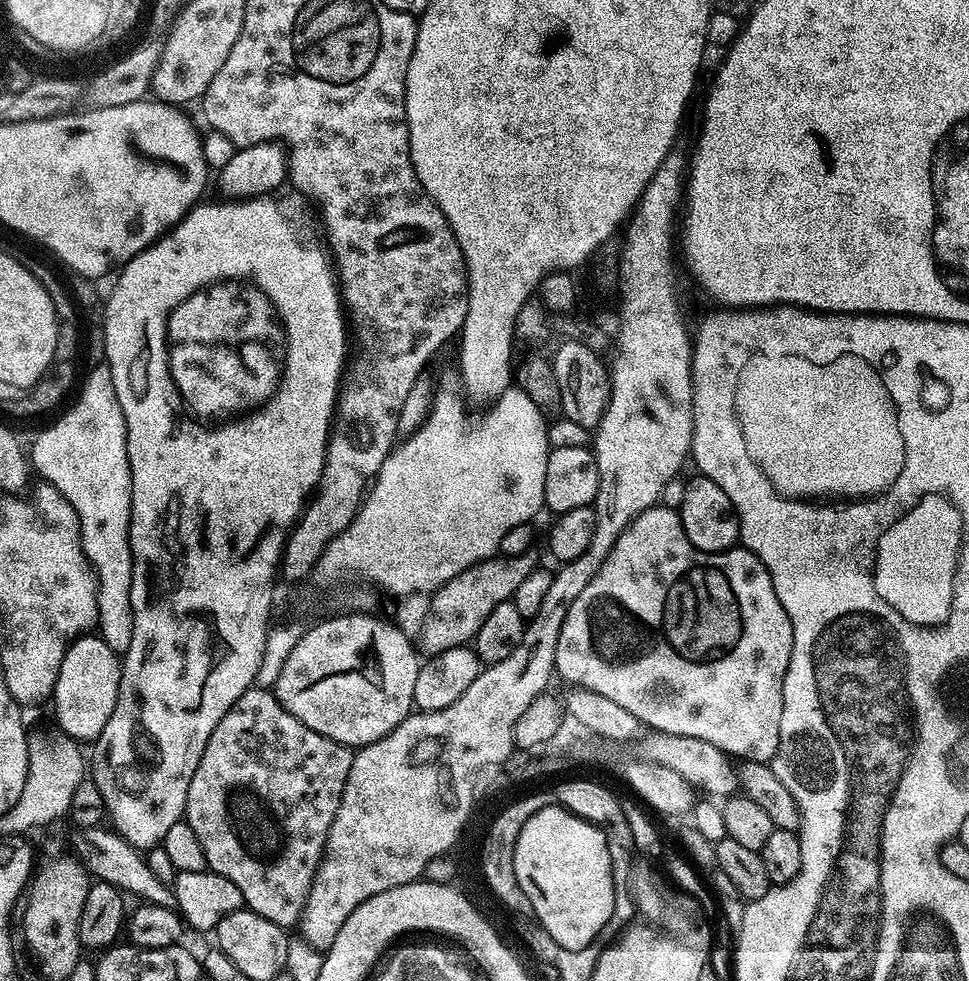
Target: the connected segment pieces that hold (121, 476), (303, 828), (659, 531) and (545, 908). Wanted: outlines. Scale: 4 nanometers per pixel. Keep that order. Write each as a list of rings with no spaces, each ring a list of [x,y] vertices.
[[[106,362],[89,374],[80,388],[80,397],[65,416],[60,416],[45,432],[36,436],[30,450],[30,464],[48,479],[74,506],[80,523],[80,541],[86,558],[96,571],[98,588],[98,635],[117,654],[128,651],[130,638],[134,638],[134,614],[130,606],[130,582],[132,581],[132,551],[130,550],[130,522],[132,521],[132,475],[128,461],[128,431],[114,390],[112,367]]]
[[[250,687],[234,706],[214,726],[214,734],[210,734],[210,742],[206,742],[206,750],[202,750],[202,762],[198,762],[198,770],[194,770],[194,778],[190,782],[188,801],[184,807],[188,825],[198,834],[198,842],[202,842],[202,850],[206,850],[206,862],[211,871],[222,874],[222,878],[230,878],[238,890],[242,890],[242,898],[247,911],[258,914],[278,927],[288,930],[299,925],[300,915],[306,906],[306,898],[310,894],[310,886],[316,877],[320,861],[324,858],[324,847],[330,826],[334,822],[334,814],[338,814],[338,806],[342,798],[342,790],[346,786],[346,778],[350,774],[350,766],[354,752],[347,744],[339,744],[322,734],[318,730],[310,730],[310,726],[302,726],[294,714],[287,712],[278,702],[275,691]]]
[[[657,506],[647,508],[638,518],[629,522],[627,528],[620,533],[618,542],[606,554],[598,574],[590,578],[590,586],[574,598],[574,606],[566,614],[566,622],[562,622],[562,634],[558,634],[558,650],[556,651],[556,672],[572,686],[589,688],[604,697],[618,702],[640,720],[641,725],[649,729],[678,734],[686,738],[702,738],[702,742],[710,742],[710,746],[718,746],[718,750],[729,757],[740,756],[741,761],[757,760],[769,763],[776,756],[780,723],[782,722],[782,706],[784,705],[784,679],[790,666],[792,653],[792,623],[782,610],[782,602],[778,602],[778,594],[774,594],[774,582],[770,578],[768,568],[760,557],[749,552],[743,546],[727,548],[725,552],[703,552],[698,550],[686,538],[686,530],[680,521],[680,513],[674,508]]]
[[[552,802],[522,826],[513,856],[518,886],[533,906],[532,916],[558,946],[582,950],[597,943],[615,904],[604,830]]]

